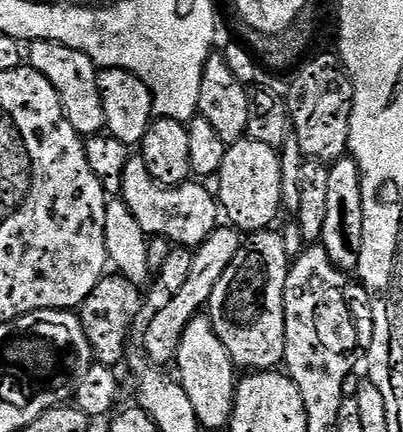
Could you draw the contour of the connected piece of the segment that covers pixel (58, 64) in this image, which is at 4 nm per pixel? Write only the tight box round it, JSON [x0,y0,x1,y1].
[30,41,107,138]

